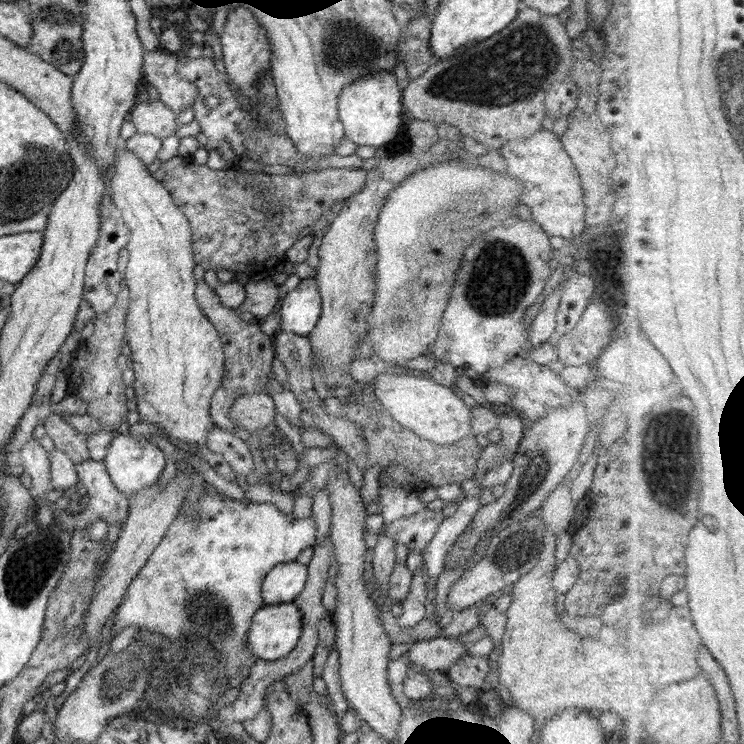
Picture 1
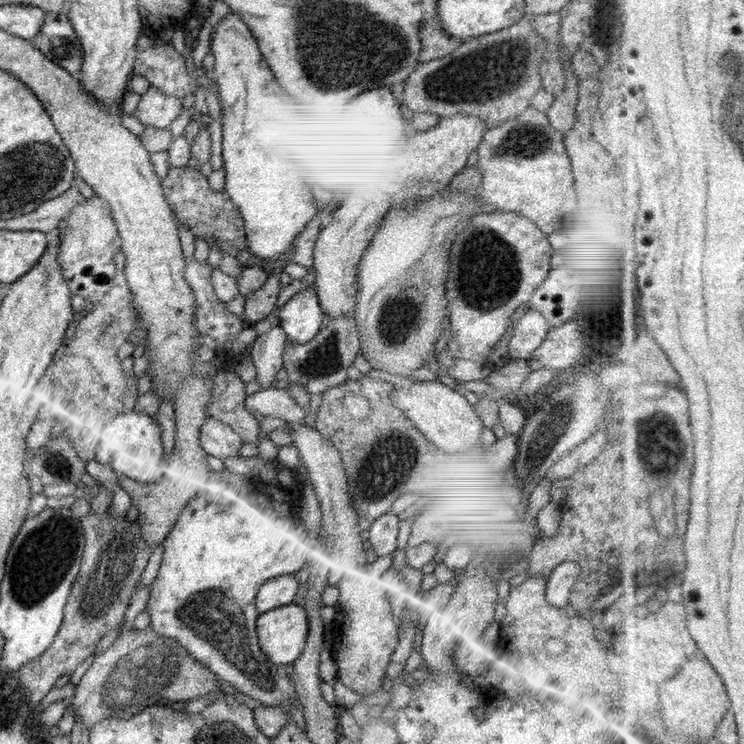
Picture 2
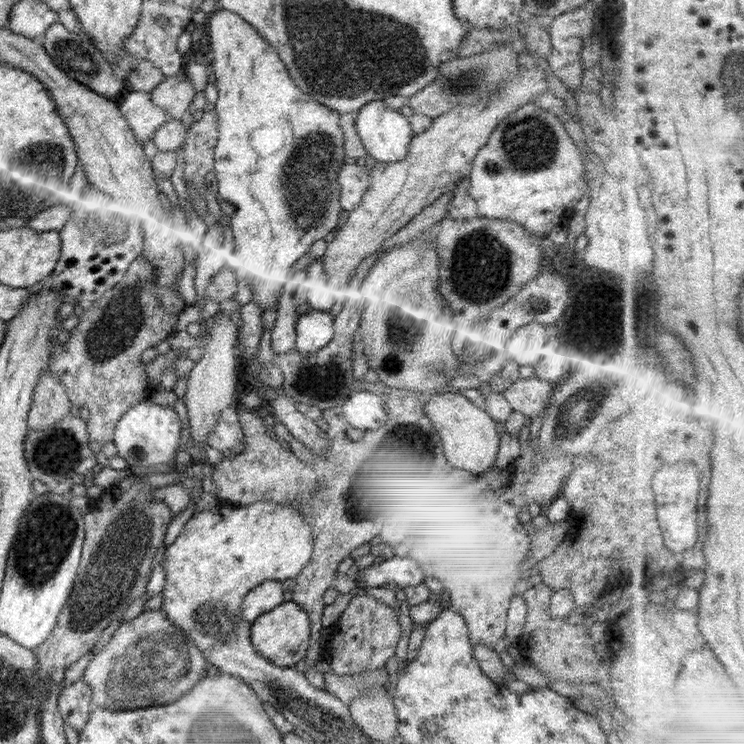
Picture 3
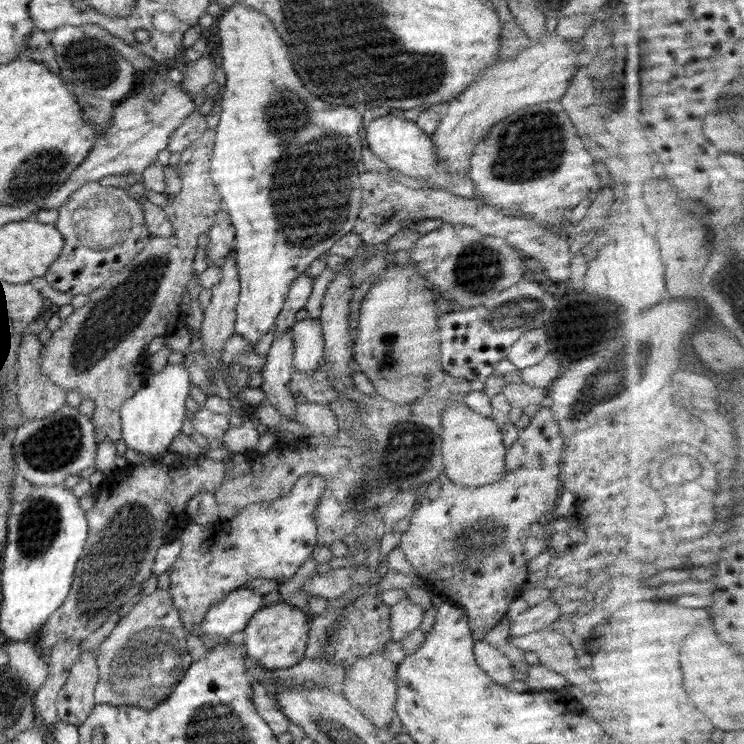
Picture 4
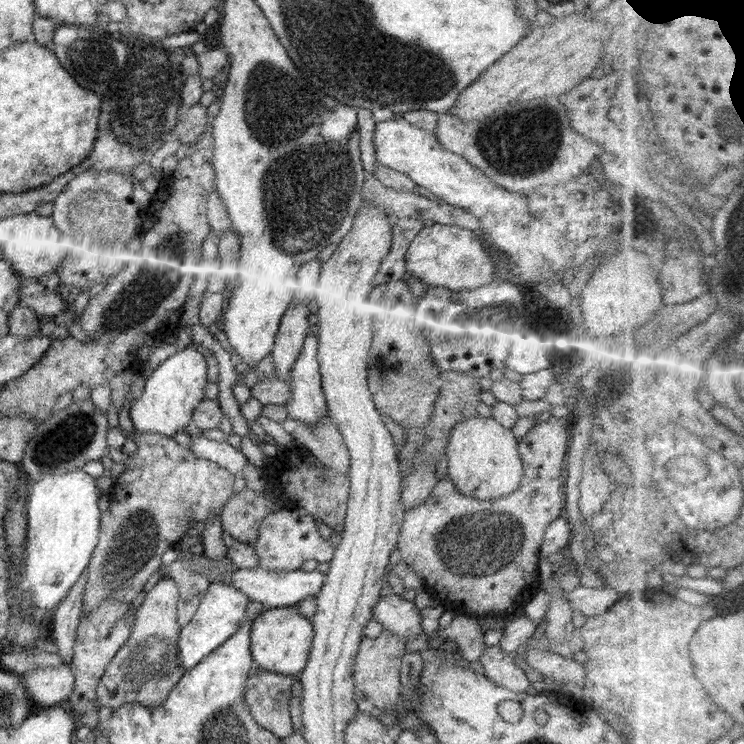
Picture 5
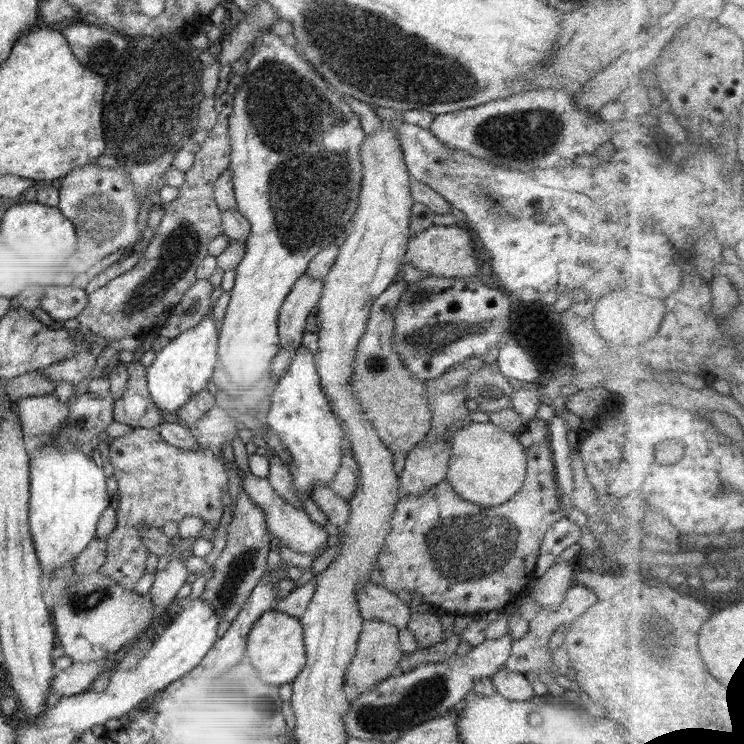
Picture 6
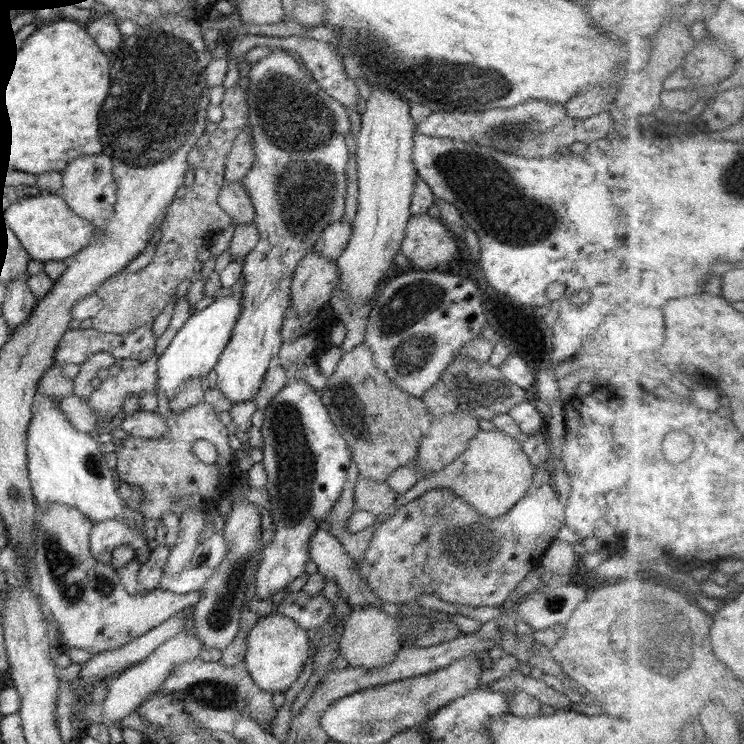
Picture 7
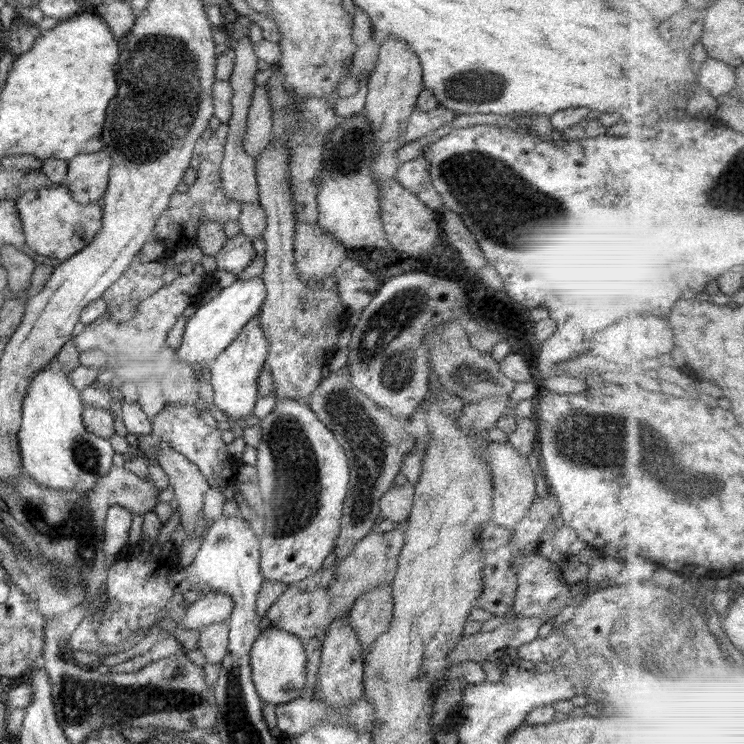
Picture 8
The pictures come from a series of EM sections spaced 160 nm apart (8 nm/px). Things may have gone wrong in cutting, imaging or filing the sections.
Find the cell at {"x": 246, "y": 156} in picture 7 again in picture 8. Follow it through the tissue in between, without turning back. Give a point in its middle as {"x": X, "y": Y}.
{"x": 259, "y": 135}

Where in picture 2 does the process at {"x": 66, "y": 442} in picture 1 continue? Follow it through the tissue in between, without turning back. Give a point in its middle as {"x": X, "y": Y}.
{"x": 89, "y": 374}

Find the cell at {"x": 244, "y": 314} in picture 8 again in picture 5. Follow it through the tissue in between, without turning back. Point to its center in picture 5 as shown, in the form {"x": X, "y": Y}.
{"x": 171, "y": 395}

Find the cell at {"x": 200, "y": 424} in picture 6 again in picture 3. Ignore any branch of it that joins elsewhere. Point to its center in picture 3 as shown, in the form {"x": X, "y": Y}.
{"x": 123, "y": 532}

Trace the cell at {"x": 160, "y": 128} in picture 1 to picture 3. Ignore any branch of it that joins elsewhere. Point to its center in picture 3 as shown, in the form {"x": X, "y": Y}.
{"x": 175, "y": 95}

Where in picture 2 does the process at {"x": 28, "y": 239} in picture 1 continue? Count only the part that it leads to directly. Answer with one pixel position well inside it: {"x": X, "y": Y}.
{"x": 7, "y": 256}

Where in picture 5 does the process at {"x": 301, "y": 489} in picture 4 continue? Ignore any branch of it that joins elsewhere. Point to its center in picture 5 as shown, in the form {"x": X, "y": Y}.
{"x": 288, "y": 538}

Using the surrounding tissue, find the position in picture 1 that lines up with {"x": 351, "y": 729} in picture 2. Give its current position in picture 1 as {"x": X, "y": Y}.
{"x": 346, "y": 726}

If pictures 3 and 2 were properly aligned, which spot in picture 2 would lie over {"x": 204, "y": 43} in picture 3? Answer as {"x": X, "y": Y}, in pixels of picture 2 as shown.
{"x": 203, "y": 41}

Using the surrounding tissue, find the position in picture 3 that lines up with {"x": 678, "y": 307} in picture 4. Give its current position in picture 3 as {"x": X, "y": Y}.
{"x": 674, "y": 306}

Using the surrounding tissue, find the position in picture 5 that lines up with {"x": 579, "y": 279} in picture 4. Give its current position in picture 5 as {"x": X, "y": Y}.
{"x": 574, "y": 278}

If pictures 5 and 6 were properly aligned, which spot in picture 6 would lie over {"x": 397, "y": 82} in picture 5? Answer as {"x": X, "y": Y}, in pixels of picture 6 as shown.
{"x": 402, "y": 83}

